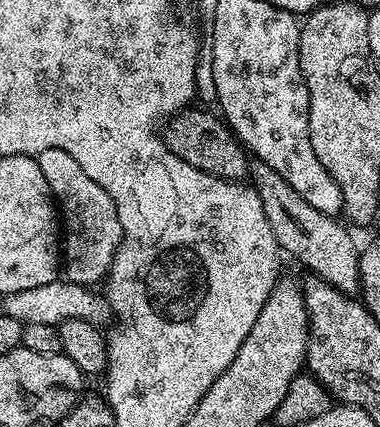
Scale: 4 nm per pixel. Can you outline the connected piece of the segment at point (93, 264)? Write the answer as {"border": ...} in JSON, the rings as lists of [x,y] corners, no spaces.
{"border":[[[52,147],[47,148],[46,151],[42,151],[41,154],[35,155],[36,163],[38,168],[42,168],[42,176],[46,176],[46,184],[52,189],[53,199],[58,207],[59,217],[62,219],[62,274],[65,279],[74,284],[95,287],[95,282],[103,283],[108,277],[108,271],[112,268],[112,261],[114,256],[118,252],[118,248],[121,246],[124,240],[124,229],[120,223],[120,217],[118,216],[118,208],[114,204],[114,200],[97,184],[94,180],[90,180],[90,177],[86,176],[82,172],[82,168],[78,166],[77,161],[74,160],[73,156],[70,156],[70,152],[64,152],[62,148]]]}

